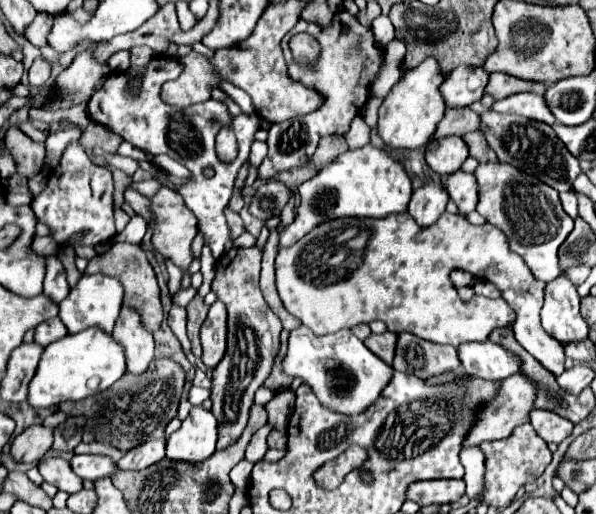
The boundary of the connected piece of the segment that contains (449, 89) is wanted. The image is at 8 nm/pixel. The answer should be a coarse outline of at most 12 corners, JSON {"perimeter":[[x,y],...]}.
{"perimeter":[[458,66],[440,90],[448,108],[478,102],[488,72]]}

